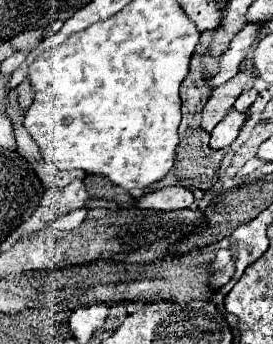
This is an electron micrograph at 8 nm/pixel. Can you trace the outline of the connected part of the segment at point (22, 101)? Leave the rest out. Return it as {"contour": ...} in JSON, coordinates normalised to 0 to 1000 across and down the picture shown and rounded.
{"contour":[[[92,230],[92,235],[62,253],[62,270],[70,270],[70,305],[77,305],[77,311],[106,311],[106,305],[114,305],[114,288],[121,288],[121,253],[106,247],[106,230]]]}

